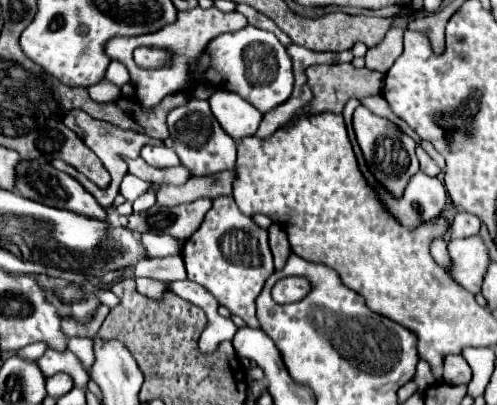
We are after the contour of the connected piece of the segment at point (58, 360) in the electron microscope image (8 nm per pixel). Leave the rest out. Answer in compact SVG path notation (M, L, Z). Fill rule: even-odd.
M48 350L38 360L38 366L40 366L40 370L42 370L44 376L54 376L58 372L68 372L74 378L74 384L78 388L86 386L88 380L90 380L90 376L84 370L82 362L70 350L62 350L62 352L60 350Z

